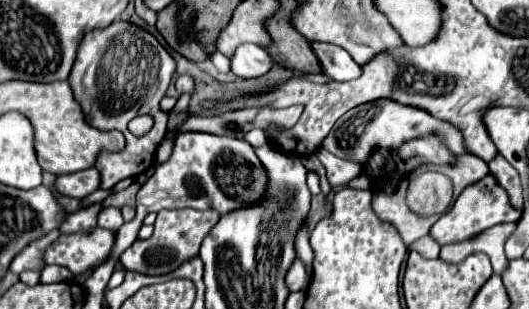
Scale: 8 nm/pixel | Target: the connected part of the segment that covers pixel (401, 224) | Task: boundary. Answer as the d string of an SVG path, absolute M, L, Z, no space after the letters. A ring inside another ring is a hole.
M400 185L400 189L396 191L396 197L386 197L384 193L374 191L372 209L382 221L392 223L398 229L402 241L410 247L416 239L428 235L430 227L436 223L436 215L424 217L424 215L410 211L406 205L406 199L404 199L404 195L406 195L404 187L406 185Z

